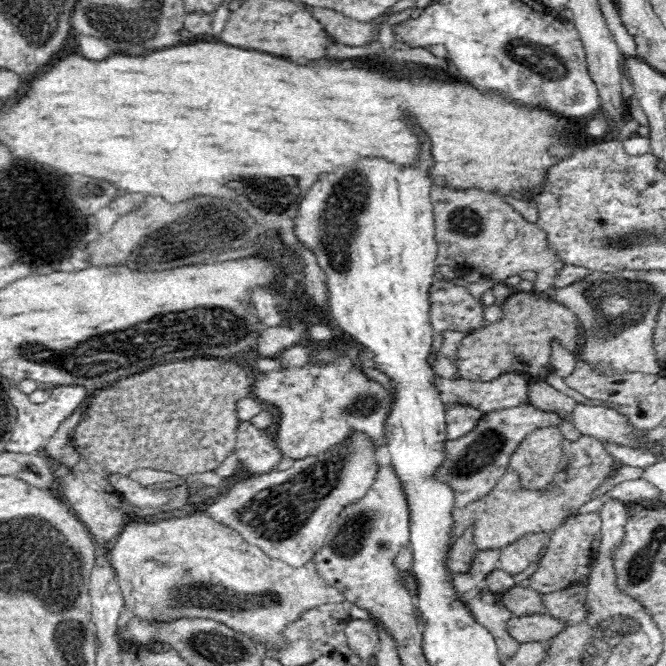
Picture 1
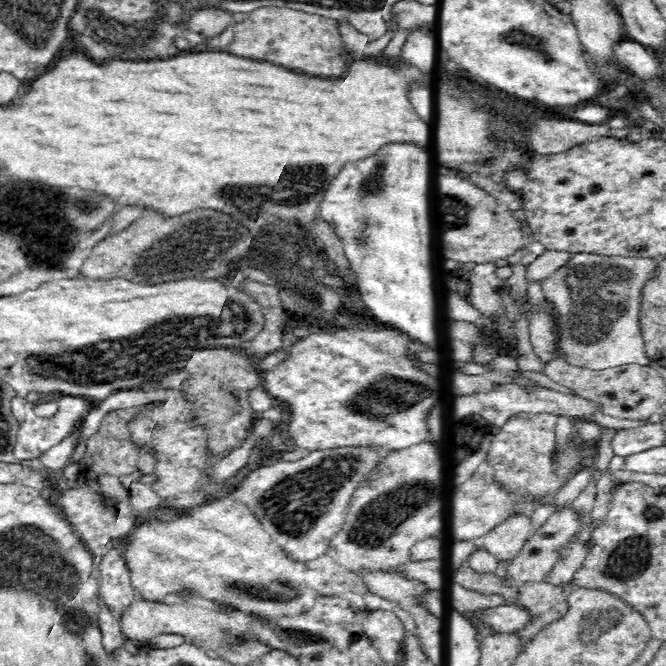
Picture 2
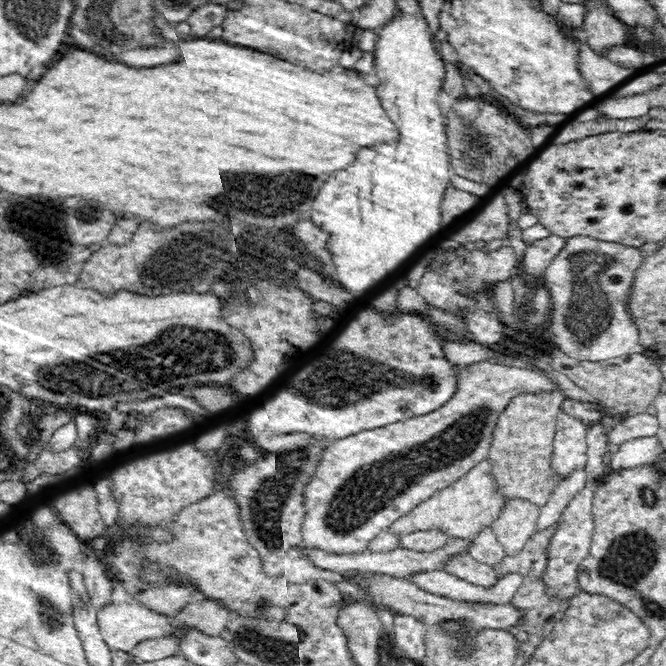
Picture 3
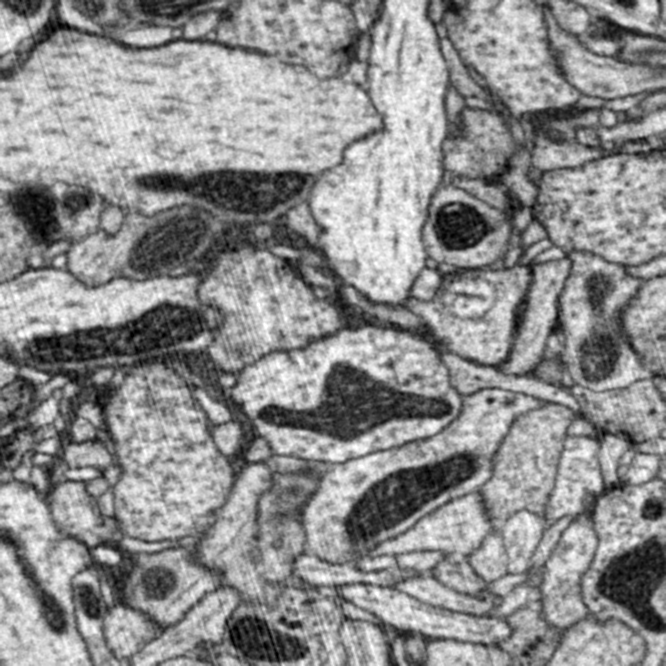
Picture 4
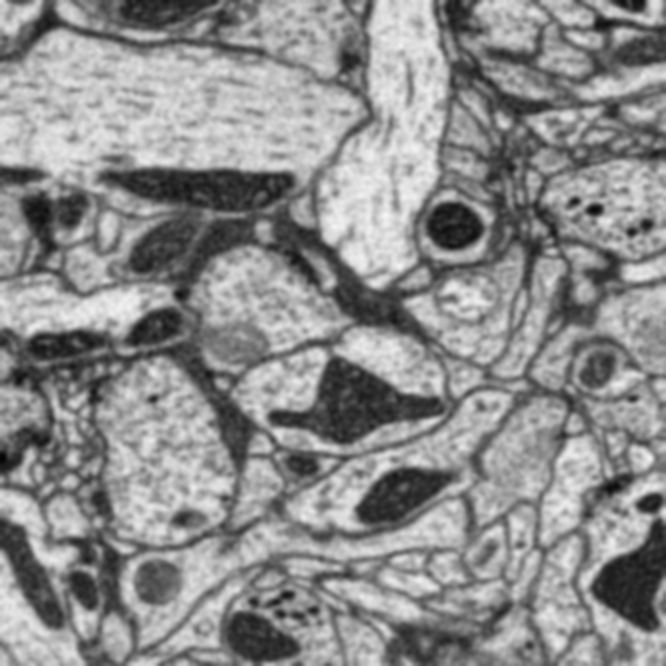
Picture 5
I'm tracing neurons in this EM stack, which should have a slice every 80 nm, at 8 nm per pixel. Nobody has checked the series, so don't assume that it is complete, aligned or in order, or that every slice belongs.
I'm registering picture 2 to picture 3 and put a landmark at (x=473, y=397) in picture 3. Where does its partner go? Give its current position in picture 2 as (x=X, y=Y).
(x=464, y=409)

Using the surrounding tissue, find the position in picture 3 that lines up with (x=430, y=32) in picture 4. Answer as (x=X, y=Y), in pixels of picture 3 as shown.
(x=431, y=27)

